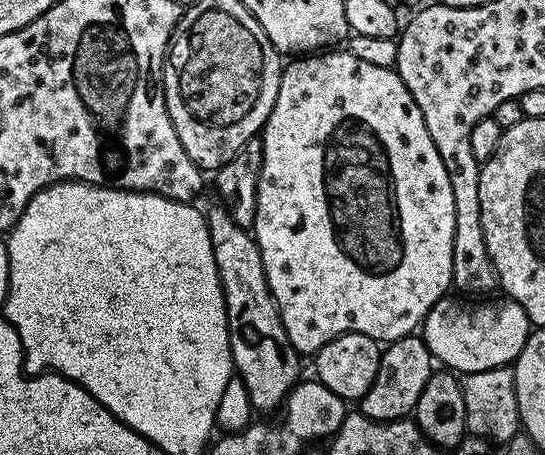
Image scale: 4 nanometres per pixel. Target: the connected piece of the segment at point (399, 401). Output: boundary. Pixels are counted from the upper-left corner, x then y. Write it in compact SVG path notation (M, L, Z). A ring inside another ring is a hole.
M417 334L405 335L402 339L385 344L376 381L372 381L368 393L360 400L361 414L381 423L407 418L413 412L416 401L420 401L420 393L424 393L424 385L432 374L430 363L432 364L430 350Z

